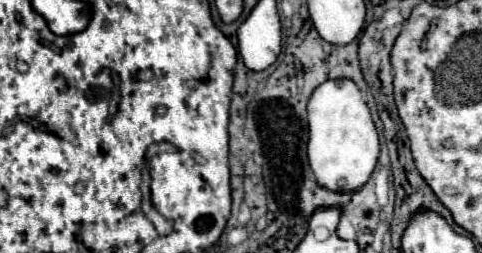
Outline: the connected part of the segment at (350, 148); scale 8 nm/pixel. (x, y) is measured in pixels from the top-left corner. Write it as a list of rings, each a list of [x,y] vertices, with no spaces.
[[[348,78],[322,82],[308,102],[308,160],[316,182],[328,190],[358,190],[364,186],[378,162],[380,142],[376,124],[360,88]]]

